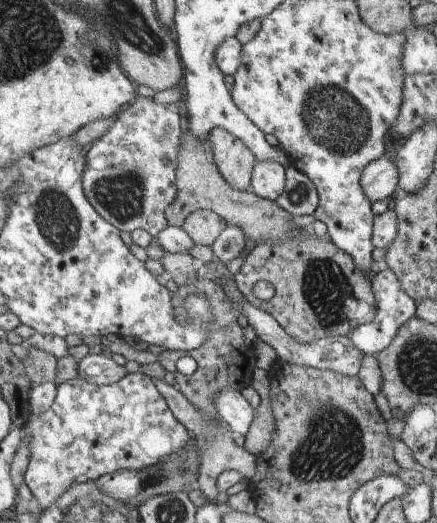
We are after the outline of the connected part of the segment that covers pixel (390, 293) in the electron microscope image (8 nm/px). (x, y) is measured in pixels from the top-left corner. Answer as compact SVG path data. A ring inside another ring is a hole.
M388 267L387 270L381 270L372 278L372 290L376 294L377 300L377 317L370 324L361 324L357 326L347 338L366 355L375 355L386 350L399 333L399 330L415 317L417 304L415 300L403 290L399 278L393 274L393 270Z

